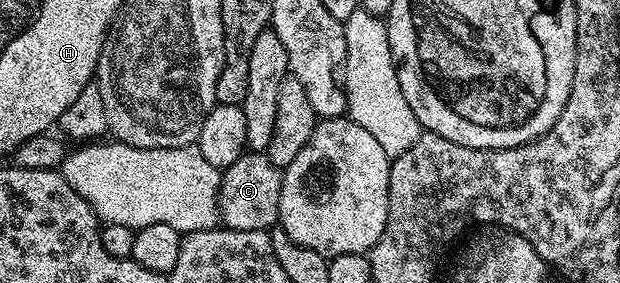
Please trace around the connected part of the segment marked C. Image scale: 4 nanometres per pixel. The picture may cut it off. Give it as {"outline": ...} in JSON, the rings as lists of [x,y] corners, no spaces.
{"outline":[[[245,151],[221,177],[219,216],[224,227],[264,232],[278,223],[282,169],[269,161],[265,152]]]}

